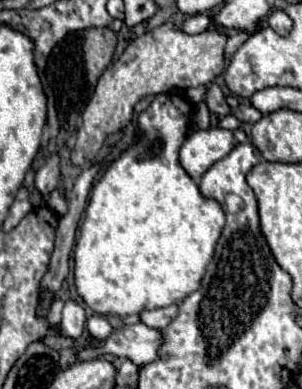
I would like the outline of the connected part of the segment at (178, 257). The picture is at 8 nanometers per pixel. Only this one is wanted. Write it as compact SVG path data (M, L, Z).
M175 93L169 95L157 95L153 99L153 103L149 105L149 109L145 109L139 115L139 127L141 127L141 139L135 147L131 147L129 151L125 151L117 161L113 161L105 173L101 175L101 179L93 185L91 189L91 199L89 205L85 209L85 221L79 229L79 239L75 245L75 287L79 297L99 315L115 315L115 317L125 317L125 315L135 315L141 313L145 309L159 309L159 307L167 307L173 303L183 301L189 293L197 291L201 285L201 279L205 275L205 267L209 265L209 261L213 259L213 251L217 245L217 239L221 235L221 229L225 225L225 213L221 209L221 205L213 199L205 199L199 191L199 187L193 183L193 179L185 173L185 169L179 165L179 149L187 137L187 129L189 129L189 121L191 121L191 113L193 113L193 105Z

